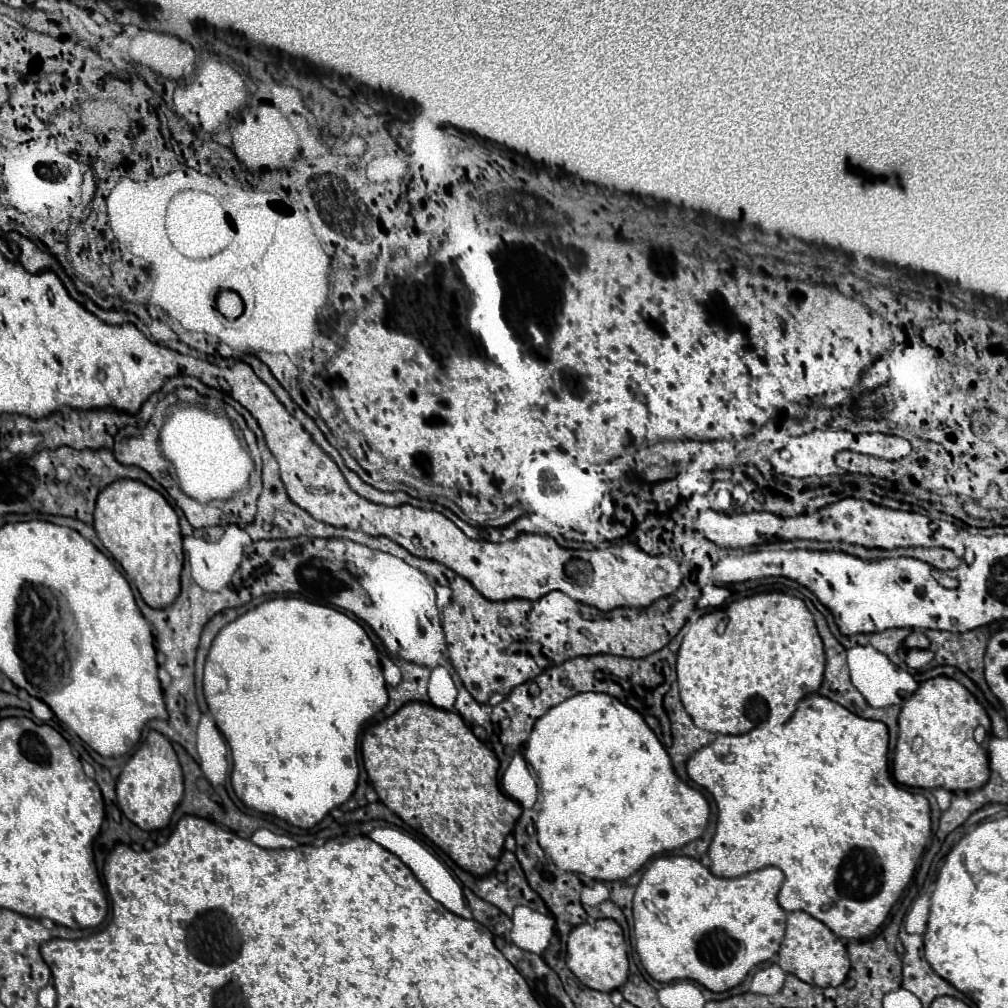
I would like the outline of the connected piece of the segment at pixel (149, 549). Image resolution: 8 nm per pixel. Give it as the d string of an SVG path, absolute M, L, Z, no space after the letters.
M118 479L104 487L96 501L94 529L102 545L138 587L144 603L154 609L168 607L180 593L182 533L170 503L152 487L134 479Z

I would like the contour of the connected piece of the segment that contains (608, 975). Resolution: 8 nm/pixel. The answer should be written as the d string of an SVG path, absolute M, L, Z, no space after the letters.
M596 919L572 929L566 949L566 965L590 989L610 993L622 987L628 979L628 955L620 925L612 919Z

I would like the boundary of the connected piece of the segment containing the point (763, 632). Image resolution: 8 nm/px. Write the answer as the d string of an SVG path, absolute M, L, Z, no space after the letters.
M770 591L702 615L682 639L676 673L682 705L698 727L740 735L770 719L786 723L798 701L820 689L824 665L824 645L806 603Z

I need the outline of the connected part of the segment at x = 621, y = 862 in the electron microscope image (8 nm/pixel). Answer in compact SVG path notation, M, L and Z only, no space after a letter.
M578 693L548 709L536 719L524 757L536 771L542 793L536 819L538 843L560 871L582 873L598 881L626 879L654 855L698 839L708 825L706 797L676 775L666 749L644 717L608 693Z

